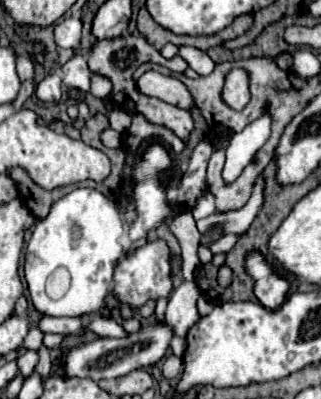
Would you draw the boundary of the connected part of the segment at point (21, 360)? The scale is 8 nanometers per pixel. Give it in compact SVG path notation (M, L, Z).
M26 351L26 353L20 355L16 361L18 361L18 367L20 367L20 373L22 373L24 377L30 377L30 375L32 375L32 369L34 369L36 363L38 363L38 353L36 353L36 351Z

